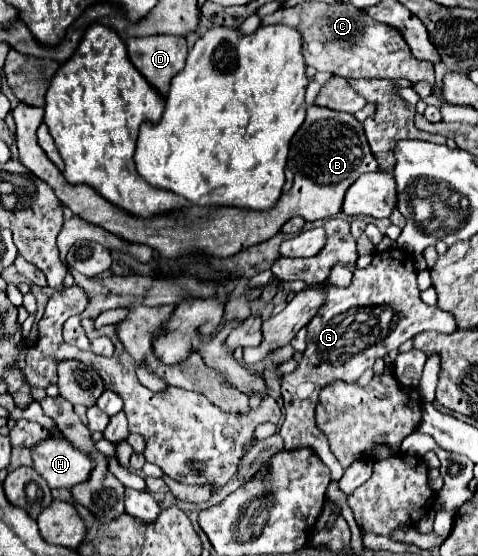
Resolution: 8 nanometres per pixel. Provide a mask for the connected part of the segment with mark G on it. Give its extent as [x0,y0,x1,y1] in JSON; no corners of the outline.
[280,248,456,482]

